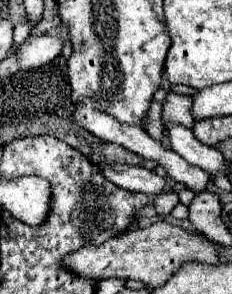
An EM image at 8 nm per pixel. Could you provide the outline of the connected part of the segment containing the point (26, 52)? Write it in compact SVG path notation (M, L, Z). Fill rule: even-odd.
M30 35L20 49L16 51L16 61L20 69L32 69L38 65L50 63L56 55L62 53L62 39L50 35Z

